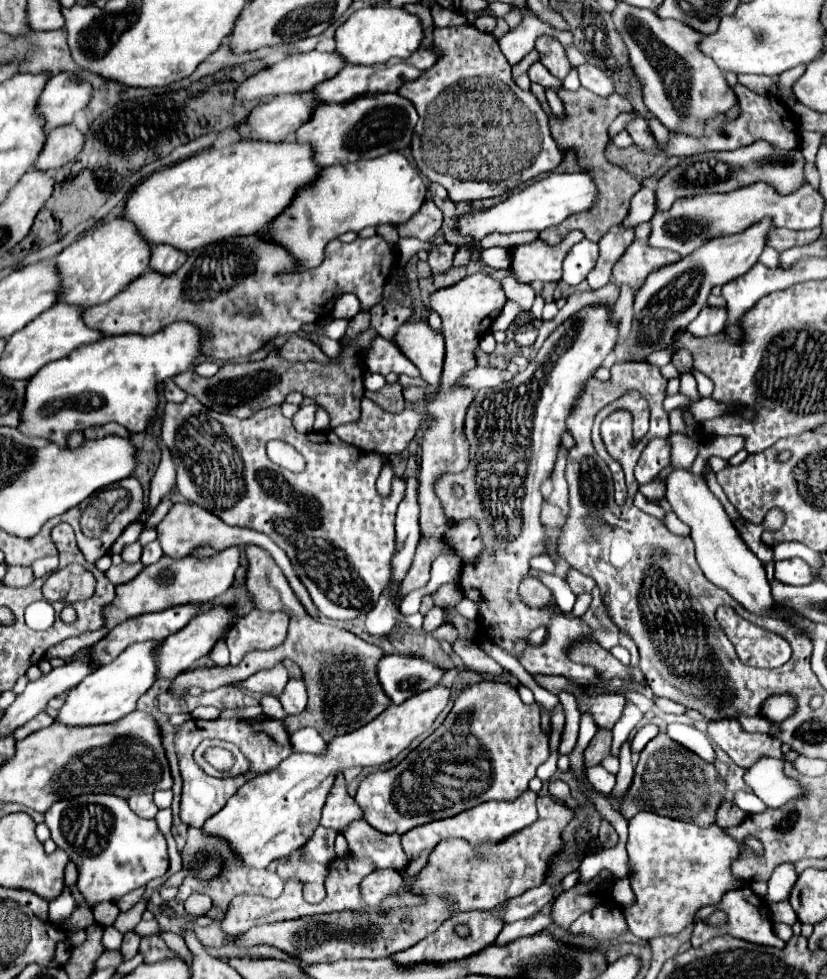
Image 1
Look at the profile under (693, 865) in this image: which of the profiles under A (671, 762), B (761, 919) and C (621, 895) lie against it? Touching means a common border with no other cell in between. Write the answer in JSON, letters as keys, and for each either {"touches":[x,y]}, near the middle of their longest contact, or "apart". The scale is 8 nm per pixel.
{"A":{"touches":[672,817]},"B":{"touches":[718,903]},"C":{"touches":[631,891]}}

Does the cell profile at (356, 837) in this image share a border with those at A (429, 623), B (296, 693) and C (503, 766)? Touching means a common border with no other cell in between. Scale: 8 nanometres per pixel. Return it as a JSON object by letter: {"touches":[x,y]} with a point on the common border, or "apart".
{"A":"apart","B":"apart","C":{"touches":[378,829]}}

